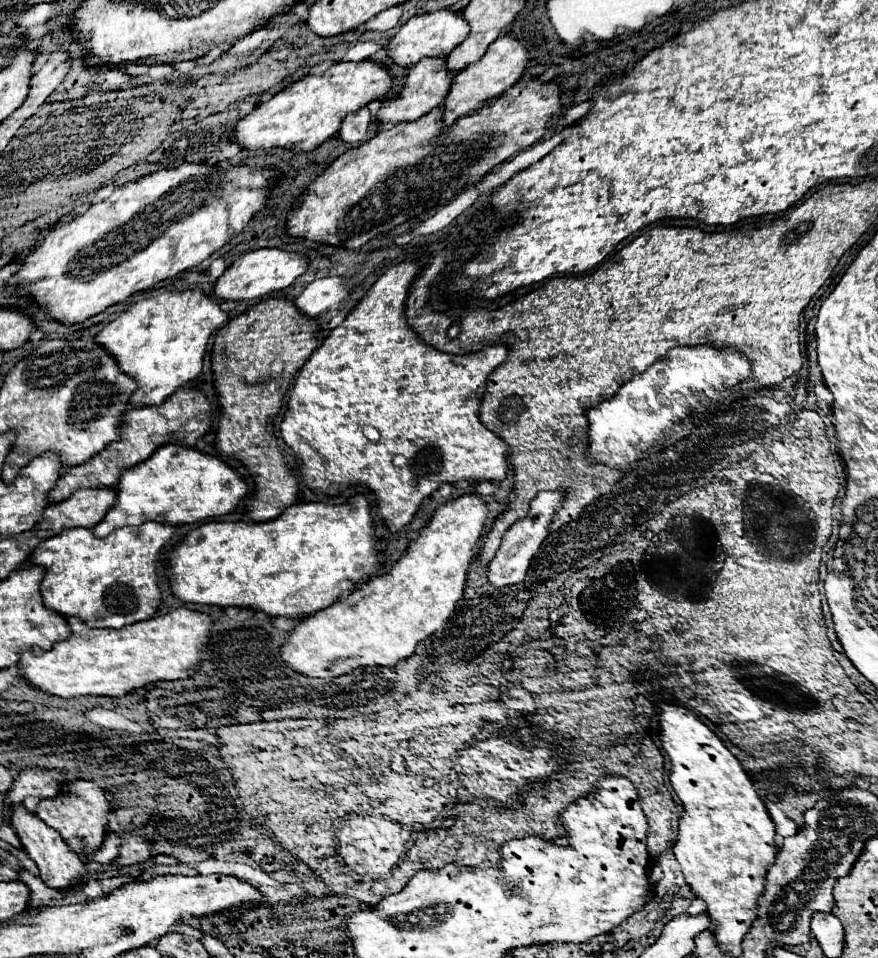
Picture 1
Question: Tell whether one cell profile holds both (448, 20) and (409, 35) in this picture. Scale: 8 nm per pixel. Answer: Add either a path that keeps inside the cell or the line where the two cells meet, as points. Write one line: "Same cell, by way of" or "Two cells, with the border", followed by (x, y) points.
Same cell, by way of (413, 36)

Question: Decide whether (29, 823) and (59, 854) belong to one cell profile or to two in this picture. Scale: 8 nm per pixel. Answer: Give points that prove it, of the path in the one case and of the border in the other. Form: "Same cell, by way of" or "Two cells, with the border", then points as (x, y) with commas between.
Same cell, by way of (47, 836), (54, 852)

